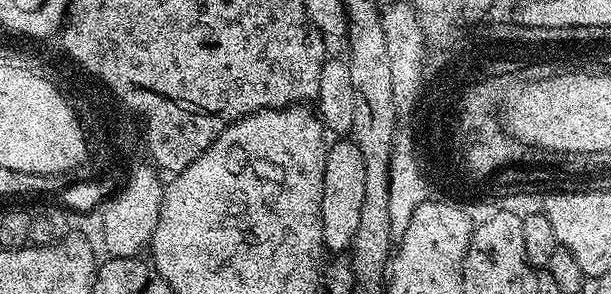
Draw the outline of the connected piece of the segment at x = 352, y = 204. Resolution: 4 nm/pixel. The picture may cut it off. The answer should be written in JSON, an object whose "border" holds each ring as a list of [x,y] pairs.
{"border":[[[336,139],[329,144],[328,154],[326,155],[326,171],[322,179],[322,239],[324,240],[324,248],[329,254],[338,253],[340,255],[343,251],[351,250],[352,240],[358,231],[358,218],[362,216],[362,203],[366,203],[366,163],[362,160],[362,151],[357,147],[355,141],[351,139]]]}

